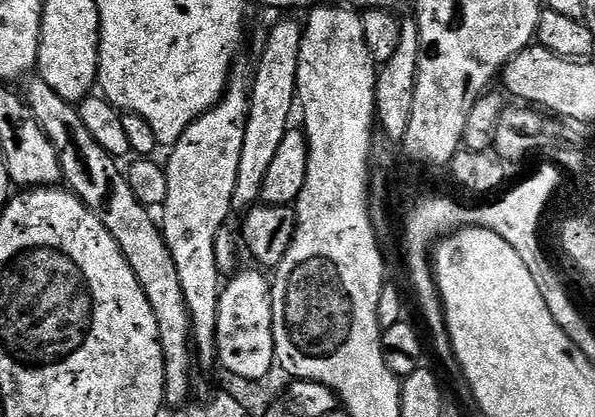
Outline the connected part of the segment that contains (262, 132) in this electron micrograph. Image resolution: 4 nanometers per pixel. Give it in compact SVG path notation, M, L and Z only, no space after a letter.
M287 18L279 21L269 32L261 52L257 70L250 83L250 112L247 115L245 138L242 139L241 163L238 166L237 186L234 187L232 209L243 212L261 196L262 185L279 145L290 129L292 110L297 104L296 76L300 65L303 28Z

